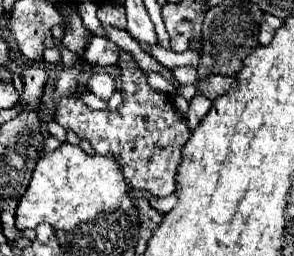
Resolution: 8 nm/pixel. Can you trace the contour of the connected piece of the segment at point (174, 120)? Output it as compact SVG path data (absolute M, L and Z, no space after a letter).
M120 52L118 64L122 66L124 78L116 78L116 88L124 94L124 104L120 108L120 112L110 112L110 110L88 110L86 104L80 98L62 98L56 110L56 120L58 124L62 124L64 128L72 128L80 138L86 138L96 154L116 154L120 158L120 166L124 170L124 178L130 186L134 186L134 190L148 190L154 196L168 196L176 190L176 168L180 166L182 160L182 148L190 138L190 130L186 126L186 122L178 120L174 104L170 100L168 94L152 90L146 82L146 72L140 70L140 66L134 62L134 58L128 52Z

